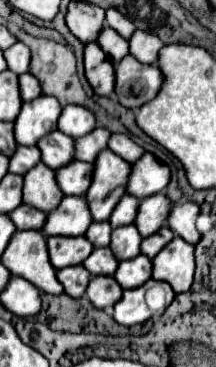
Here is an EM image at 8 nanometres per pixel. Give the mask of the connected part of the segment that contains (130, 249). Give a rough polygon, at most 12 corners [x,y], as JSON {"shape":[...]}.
{"shape":[[136,225],[112,231],[110,249],[118,261],[140,255]]}

